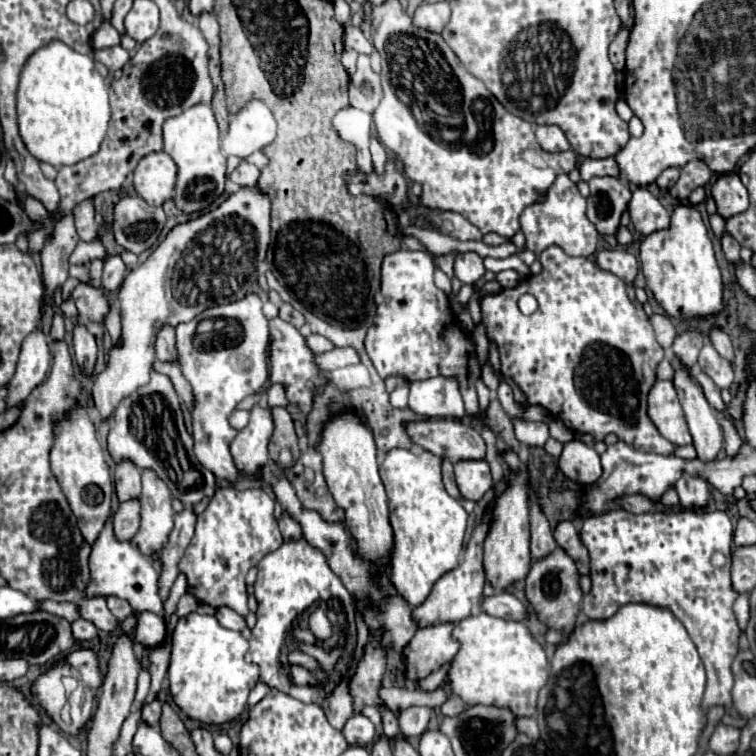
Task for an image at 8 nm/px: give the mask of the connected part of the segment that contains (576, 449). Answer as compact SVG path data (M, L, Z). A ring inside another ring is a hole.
M579 439L563 445L559 469L575 483L593 483L601 477L601 461L597 451Z

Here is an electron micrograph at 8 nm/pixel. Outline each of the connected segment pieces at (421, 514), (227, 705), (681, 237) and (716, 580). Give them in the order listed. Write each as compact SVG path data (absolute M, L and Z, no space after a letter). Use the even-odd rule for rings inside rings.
M391 449L379 467L395 533L395 549L387 573L397 593L415 607L425 601L435 581L455 569L461 561L467 511L459 501L447 495L441 481L441 463L443 457L429 451L415 455L409 449Z
M189 613L175 625L169 659L169 691L175 705L201 725L223 725L235 721L247 709L249 691L259 681L259 667L245 661L249 643L239 631L219 625L217 617Z
M677 205L667 229L653 231L641 243L641 269L647 287L671 317L691 319L723 309L723 283L707 227L695 205Z
M613 509L603 515L587 517L579 531L581 543L589 551L591 559L591 591L583 595L583 607L581 613L587 619L609 619L617 607L625 603L647 603L647 605L659 605L673 611L673 615L685 625L691 641L695 643L699 657L707 671L707 687L703 693L701 707L713 707L723 705L731 707L731 687L733 687L733 675L731 675L731 661L737 655L737 643L739 643L739 627L737 619L733 615L733 603L737 599L737 593L731 585L731 541L733 541L733 525L729 517L723 511L659 511L659 513L643 513L635 515L625 509ZM723 553L725 563L721 567L713 565L713 555Z

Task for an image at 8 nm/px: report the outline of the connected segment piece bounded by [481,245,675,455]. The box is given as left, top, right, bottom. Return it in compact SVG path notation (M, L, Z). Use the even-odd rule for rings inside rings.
M551 245L539 255L539 261L543 263L539 275L521 279L513 289L481 297L485 333L499 349L501 373L517 383L531 405L545 407L553 419L563 421L573 433L589 433L595 441L615 433L635 449L671 455L675 445L657 431L647 415L647 393L655 383L655 369L663 359L663 349L655 339L649 317L629 301L623 279L603 271L593 259L569 257L561 247ZM523 293L531 293L539 303L533 315L523 315L517 307Z

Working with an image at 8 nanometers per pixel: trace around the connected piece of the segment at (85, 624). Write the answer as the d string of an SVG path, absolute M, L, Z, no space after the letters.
M75 619L73 623L71 623L71 629L73 629L73 637L77 639L77 641L89 641L89 639L93 639L95 635L97 635L97 627L91 623L91 621L87 621L87 619Z

